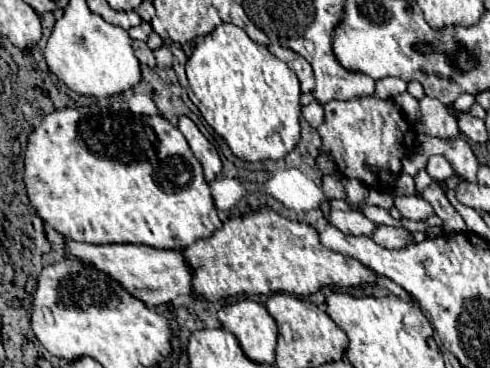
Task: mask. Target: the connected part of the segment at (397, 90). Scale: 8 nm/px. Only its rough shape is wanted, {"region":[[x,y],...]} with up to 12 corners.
{"region":[[400,78],[376,82],[376,98],[396,98],[406,92]]}

